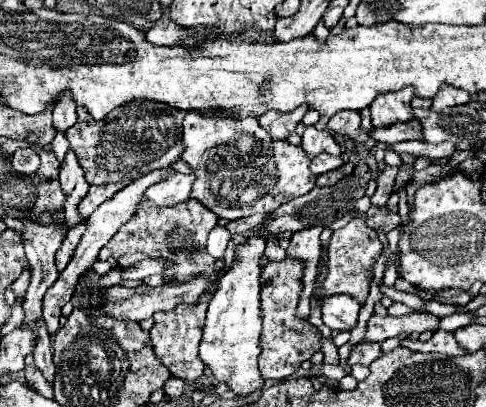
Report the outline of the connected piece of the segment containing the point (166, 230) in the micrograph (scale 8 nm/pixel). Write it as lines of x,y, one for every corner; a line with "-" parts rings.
144,199
136,209
136,215
116,231
102,251
108,251
124,269
148,257
164,257
166,261
172,261
172,265
164,269
164,275
176,277
176,283
190,281
198,275
214,275
218,269
214,267
214,259
206,253
206,239
216,221
218,217
196,199
172,207
156,207
152,201

